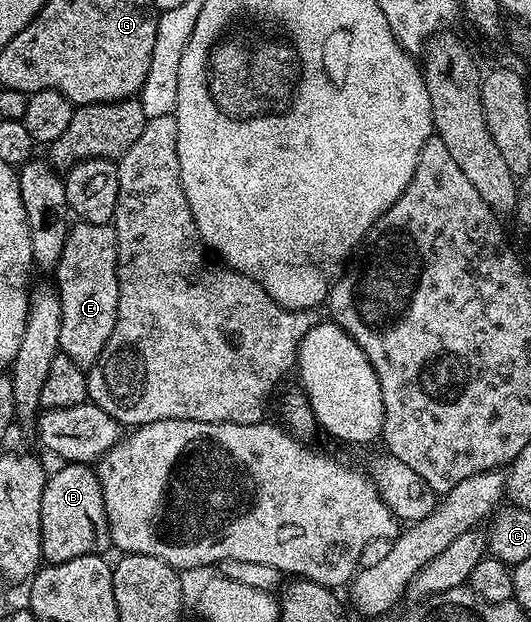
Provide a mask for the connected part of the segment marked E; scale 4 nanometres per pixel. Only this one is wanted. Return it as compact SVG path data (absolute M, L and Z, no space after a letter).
M80 220L68 228L65 251L61 251L59 264L53 270L61 303L59 347L66 357L85 371L97 363L117 323L118 268L119 248L114 224L98 225Z

